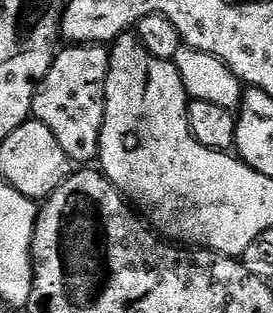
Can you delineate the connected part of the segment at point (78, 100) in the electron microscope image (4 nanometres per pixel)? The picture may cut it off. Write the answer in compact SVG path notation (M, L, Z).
M67 44L64 47L56 53L49 72L45 72L45 80L41 80L33 96L31 112L34 121L45 124L45 128L57 136L57 144L61 144L72 163L91 164L99 157L111 56L103 44Z

